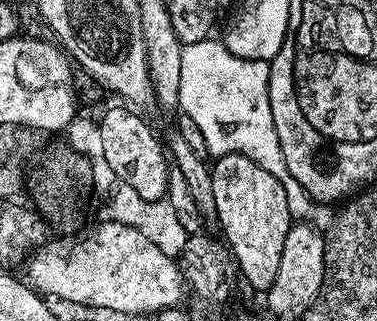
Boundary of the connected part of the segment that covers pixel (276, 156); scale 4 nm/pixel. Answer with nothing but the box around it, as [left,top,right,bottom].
[177,39,295,190]

